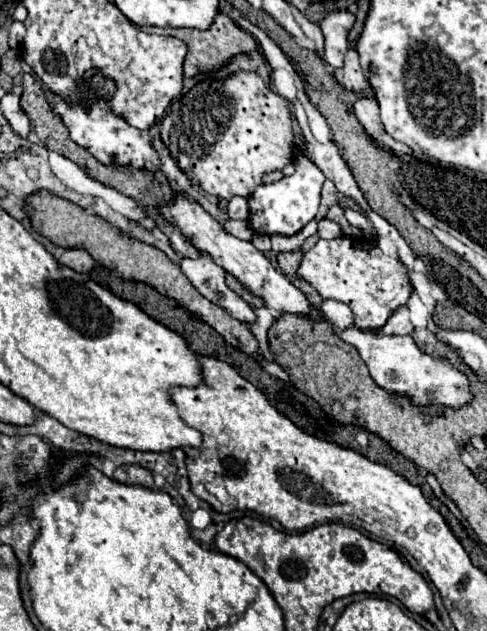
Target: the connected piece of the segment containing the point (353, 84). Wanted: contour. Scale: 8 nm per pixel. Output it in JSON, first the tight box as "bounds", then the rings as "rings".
{"bounds":[343,50,369,92],"rings":[[[349,50],[345,54],[345,66],[343,66],[343,86],[351,92],[361,92],[369,86],[361,66],[359,66],[359,56],[357,56],[357,50]]]}

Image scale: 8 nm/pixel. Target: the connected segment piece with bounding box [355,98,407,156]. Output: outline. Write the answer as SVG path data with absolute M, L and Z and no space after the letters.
M359 98L357 102L355 102L355 116L357 116L357 120L361 122L361 126L367 130L367 134L375 140L375 142L379 142L381 146L385 146L387 150L391 150L391 152L395 152L395 154L403 154L403 152L407 152L407 146L403 146L401 142L397 142L397 140L393 140L387 132L385 132L385 128L383 128L383 124L381 124L381 120L379 120L379 104L377 104L377 100L373 100L373 98Z

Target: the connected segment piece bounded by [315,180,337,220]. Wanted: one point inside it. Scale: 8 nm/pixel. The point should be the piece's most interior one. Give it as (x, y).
(328, 198)

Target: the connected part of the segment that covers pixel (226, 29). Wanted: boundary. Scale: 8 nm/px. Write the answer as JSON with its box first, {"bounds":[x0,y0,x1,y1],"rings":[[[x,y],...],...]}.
{"bounds":[143,14,257,78],"rings":[[[219,14],[215,24],[209,28],[209,30],[187,30],[187,28],[153,28],[153,26],[147,26],[143,28],[147,32],[155,32],[155,34],[169,34],[169,36],[175,36],[179,40],[183,40],[189,48],[187,52],[187,58],[185,58],[185,78],[193,78],[197,74],[203,74],[203,72],[217,72],[221,70],[233,56],[237,54],[251,54],[257,50],[257,44],[253,40],[253,36],[245,30],[241,30],[229,16],[225,14]]]}

